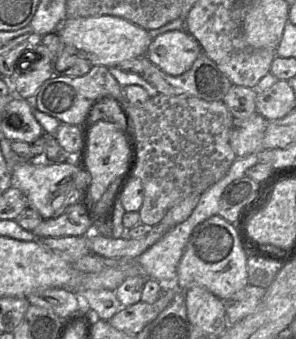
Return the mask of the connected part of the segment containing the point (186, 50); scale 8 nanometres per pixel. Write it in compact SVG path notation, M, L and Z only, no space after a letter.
M172 30L152 39L146 57L165 73L179 76L192 67L201 50L186 30Z

